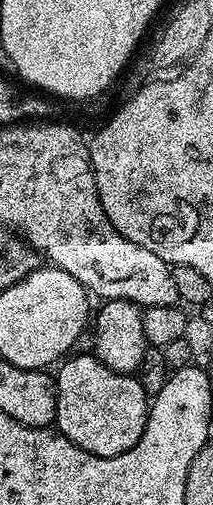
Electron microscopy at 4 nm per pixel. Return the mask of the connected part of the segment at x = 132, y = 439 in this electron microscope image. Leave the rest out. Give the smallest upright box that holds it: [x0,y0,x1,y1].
[55,352,150,457]

